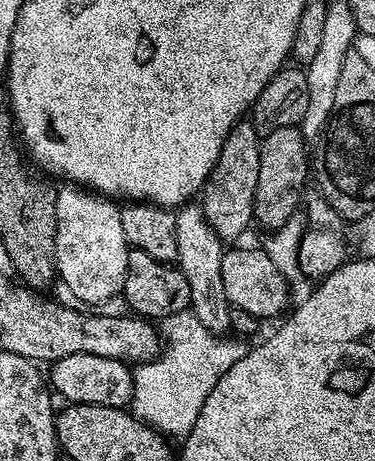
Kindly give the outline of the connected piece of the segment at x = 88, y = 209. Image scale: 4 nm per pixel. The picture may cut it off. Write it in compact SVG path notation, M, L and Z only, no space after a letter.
M66 184L63 185L63 190L60 189L57 191L55 200L54 200L54 207L56 208L56 216L58 217L58 227L56 228L56 256L54 257L54 265L56 267L56 274L57 277L60 279L62 278L62 282L64 285L70 289L70 294L74 298L79 298L82 302L87 302L87 307L90 308L98 308L101 302L106 302L109 298L119 297L122 294L122 289L124 288L124 280L128 276L128 256L130 255L131 247L126 243L126 237L124 236L124 228L122 227L122 215L121 213L116 212L113 210L111 203L106 200L98 200L102 202L93 202L90 197L87 196L81 189L75 188L73 185Z

